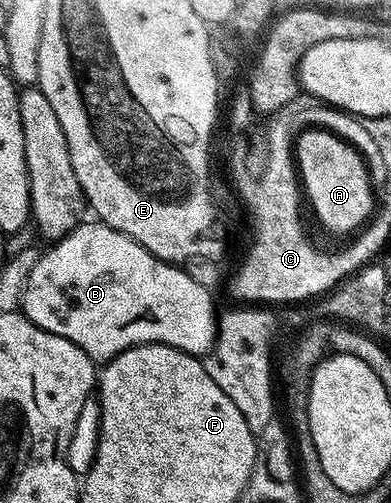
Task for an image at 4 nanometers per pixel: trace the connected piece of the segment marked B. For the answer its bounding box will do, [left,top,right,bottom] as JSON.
[22,221,218,361]

